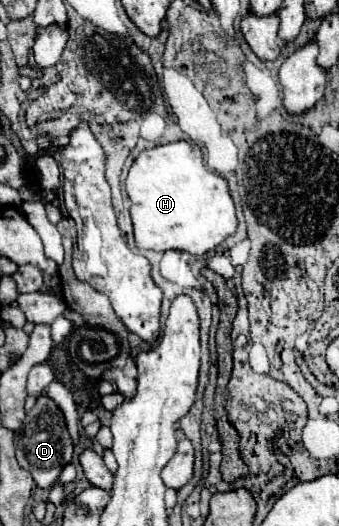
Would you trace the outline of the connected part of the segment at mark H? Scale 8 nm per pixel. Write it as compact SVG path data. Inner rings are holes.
M175 141L143 151L129 169L125 181L131 199L131 219L139 249L179 249L203 255L237 231L235 205L227 181L203 165L197 145Z

